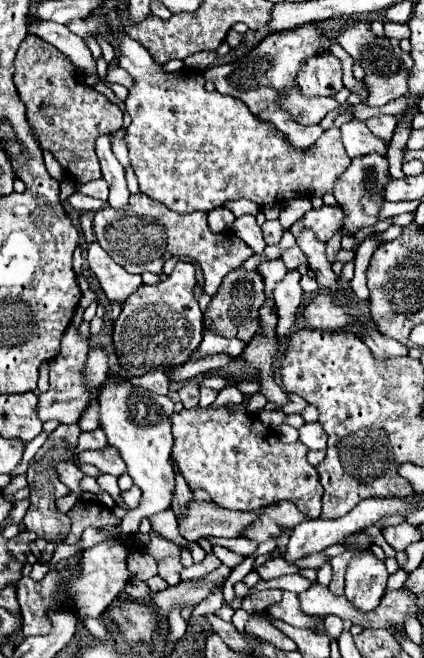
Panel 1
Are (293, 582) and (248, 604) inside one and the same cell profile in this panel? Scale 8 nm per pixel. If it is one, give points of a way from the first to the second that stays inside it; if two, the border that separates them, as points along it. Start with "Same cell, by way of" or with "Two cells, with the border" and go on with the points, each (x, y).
Two cells, with the border (247, 596), (251, 596), (254, 592), (265, 589), (280, 589), (283, 591)

